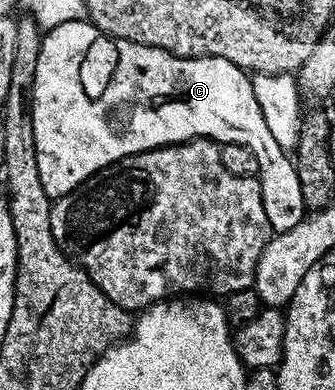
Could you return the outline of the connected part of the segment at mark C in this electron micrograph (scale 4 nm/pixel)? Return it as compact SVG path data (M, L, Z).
M73 19L64 25L56 25L43 34L40 57L36 61L36 81L32 93L32 133L36 133L36 169L40 169L40 185L44 185L44 193L48 193L51 201L59 199L61 195L67 195L72 189L80 186L89 175L103 171L109 163L115 163L129 155L139 155L141 151L151 151L157 147L168 147L172 143L186 143L189 139L212 139L219 145L224 143L244 145L256 157L264 197L264 213L268 216L271 232L296 229L296 225L300 225L300 221L308 214L304 193L300 193L300 177L294 168L294 160L283 147L276 145L276 137L268 133L264 113L260 113L260 105L256 105L256 93L251 76L241 67L232 65L232 61L224 61L224 57L185 59L164 49L140 45L127 39L111 39L110 36L103 35L93 23L82 19Z

